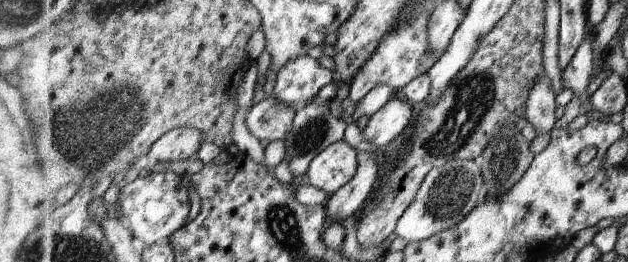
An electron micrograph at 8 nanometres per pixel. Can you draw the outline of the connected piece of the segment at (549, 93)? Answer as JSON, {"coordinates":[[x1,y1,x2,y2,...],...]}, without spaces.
{"coordinates":[[545,72,533,81,533,88,529,89,528,100,525,101,525,117,539,134,550,134,557,119,554,117,555,103,554,91,550,78]]}

